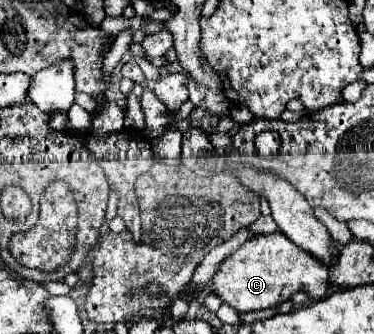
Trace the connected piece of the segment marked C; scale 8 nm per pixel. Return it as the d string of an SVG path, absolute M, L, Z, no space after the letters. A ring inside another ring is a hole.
M274 232L266 236L254 236L240 246L222 262L212 282L216 294L220 294L226 304L238 312L250 312L278 306L280 302L290 300L290 296L296 292L306 292L316 300L324 298L328 288L328 268L318 258L292 244L282 232Z

